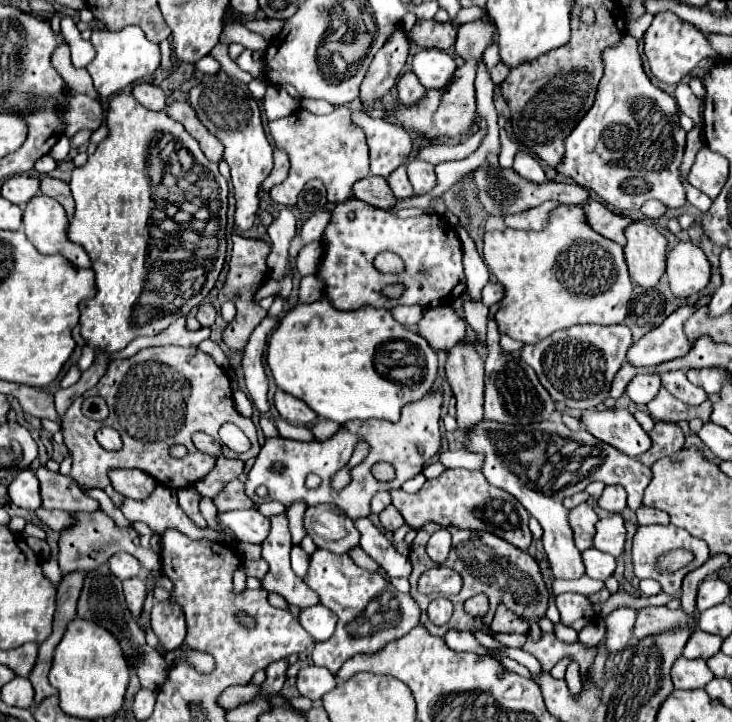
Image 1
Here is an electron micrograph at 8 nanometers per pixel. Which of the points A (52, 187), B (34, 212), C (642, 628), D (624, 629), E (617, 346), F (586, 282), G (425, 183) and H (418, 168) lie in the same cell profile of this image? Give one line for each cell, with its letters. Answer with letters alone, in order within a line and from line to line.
A
B
C
D
E
F
G H

